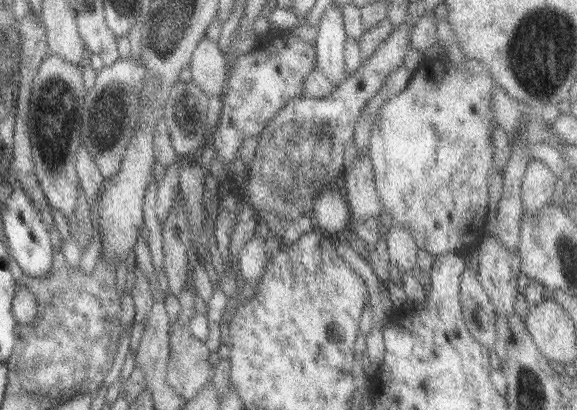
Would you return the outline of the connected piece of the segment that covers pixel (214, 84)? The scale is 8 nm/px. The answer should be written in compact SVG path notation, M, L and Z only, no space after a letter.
M201 37L192 52L189 64L191 82L195 83L207 98L222 94L226 86L228 64L224 51L215 41Z

